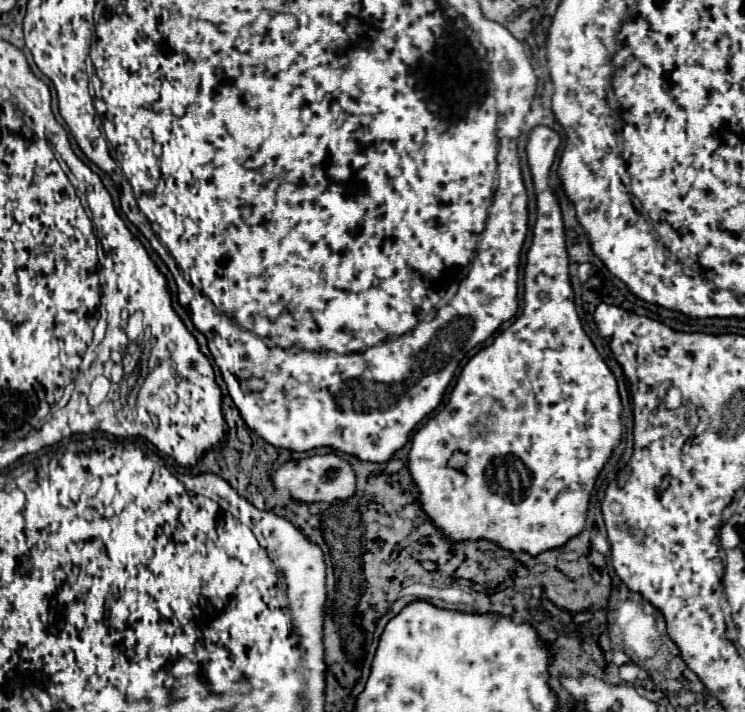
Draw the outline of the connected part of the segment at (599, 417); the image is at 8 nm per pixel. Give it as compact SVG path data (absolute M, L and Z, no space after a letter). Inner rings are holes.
M535 126L529 134L529 140L527 140L527 160L529 160L529 168L533 174L533 186L535 186L535 194L537 194L537 222L533 228L533 242L531 242L531 248L527 252L527 262L525 262L525 292L523 292L525 308L523 308L523 314L515 320L515 324L511 324L501 334L497 334L497 338L493 340L491 346L485 346L483 350L479 350L465 364L465 368L461 370L461 374L457 378L457 384L453 386L453 390L449 394L449 402L445 404L445 408L439 414L435 414L423 428L419 428L417 434L413 436L413 442L411 442L409 470L411 470L413 482L417 484L419 494L421 494L421 506L423 506L425 514L453 542L485 538L485 540L491 540L507 550L527 550L529 554L539 554L539 552L545 552L549 548L563 546L569 538L577 536L585 528L585 512L589 506L589 496L591 496L591 490L595 486L597 474L605 466L605 462L611 458L611 452L621 438L621 422L619 422L621 398L617 392L617 382L615 382L615 376L611 374L611 370L607 368L607 364L603 362L603 358L597 354L593 342L583 332L581 320L577 316L574 292L569 277L569 258L567 258L567 250L565 250L565 230L563 230L561 210L559 210L559 204L549 188L549 170L551 170L551 164L555 160L559 144L561 144L559 134L547 126ZM479 424L483 426L485 432L479 432L479 428L477 428Z

